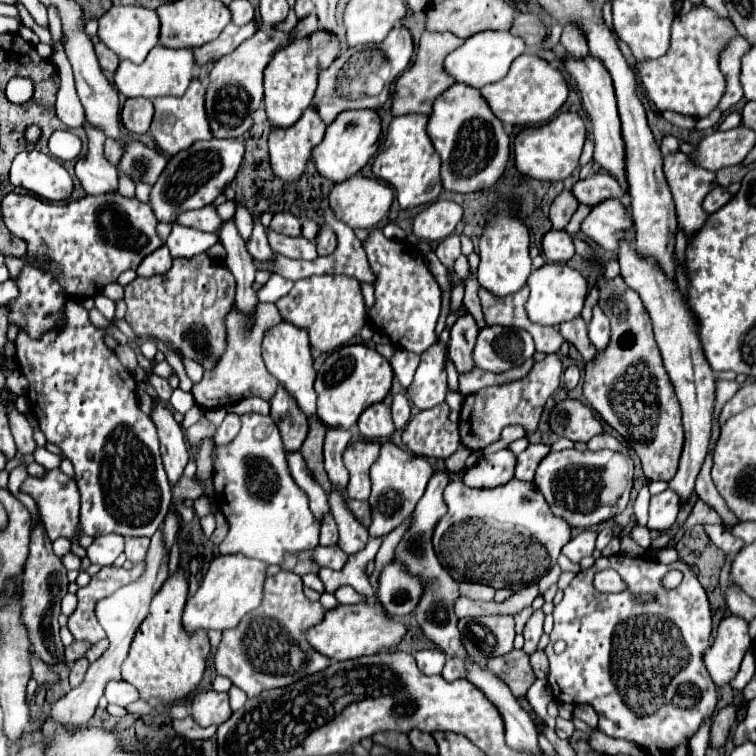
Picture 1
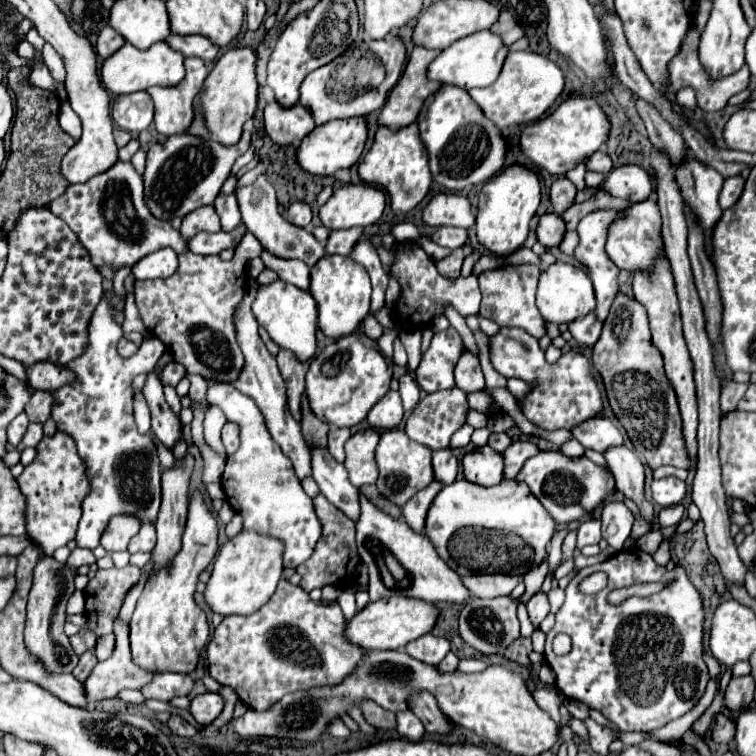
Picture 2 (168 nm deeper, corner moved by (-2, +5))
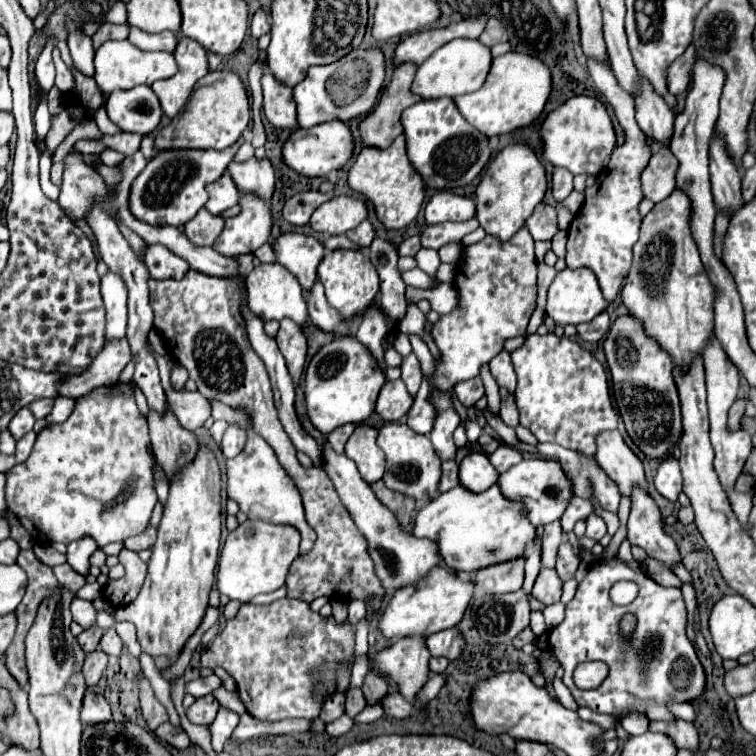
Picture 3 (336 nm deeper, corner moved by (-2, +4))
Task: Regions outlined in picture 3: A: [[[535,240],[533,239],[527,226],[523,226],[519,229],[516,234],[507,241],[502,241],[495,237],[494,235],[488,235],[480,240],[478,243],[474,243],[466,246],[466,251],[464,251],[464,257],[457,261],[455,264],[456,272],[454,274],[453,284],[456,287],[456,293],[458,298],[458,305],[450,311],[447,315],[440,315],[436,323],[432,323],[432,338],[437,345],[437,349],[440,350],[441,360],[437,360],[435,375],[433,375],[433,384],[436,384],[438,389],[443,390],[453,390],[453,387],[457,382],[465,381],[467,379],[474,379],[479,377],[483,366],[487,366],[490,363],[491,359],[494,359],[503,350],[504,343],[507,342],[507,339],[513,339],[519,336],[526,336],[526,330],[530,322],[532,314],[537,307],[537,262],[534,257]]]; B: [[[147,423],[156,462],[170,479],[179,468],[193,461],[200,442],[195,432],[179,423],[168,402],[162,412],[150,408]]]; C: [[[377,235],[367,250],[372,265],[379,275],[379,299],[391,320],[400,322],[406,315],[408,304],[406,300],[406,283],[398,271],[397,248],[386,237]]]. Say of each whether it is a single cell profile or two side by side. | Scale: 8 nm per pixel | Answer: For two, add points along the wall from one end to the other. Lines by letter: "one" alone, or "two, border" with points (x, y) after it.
A: one
B: one
C: one

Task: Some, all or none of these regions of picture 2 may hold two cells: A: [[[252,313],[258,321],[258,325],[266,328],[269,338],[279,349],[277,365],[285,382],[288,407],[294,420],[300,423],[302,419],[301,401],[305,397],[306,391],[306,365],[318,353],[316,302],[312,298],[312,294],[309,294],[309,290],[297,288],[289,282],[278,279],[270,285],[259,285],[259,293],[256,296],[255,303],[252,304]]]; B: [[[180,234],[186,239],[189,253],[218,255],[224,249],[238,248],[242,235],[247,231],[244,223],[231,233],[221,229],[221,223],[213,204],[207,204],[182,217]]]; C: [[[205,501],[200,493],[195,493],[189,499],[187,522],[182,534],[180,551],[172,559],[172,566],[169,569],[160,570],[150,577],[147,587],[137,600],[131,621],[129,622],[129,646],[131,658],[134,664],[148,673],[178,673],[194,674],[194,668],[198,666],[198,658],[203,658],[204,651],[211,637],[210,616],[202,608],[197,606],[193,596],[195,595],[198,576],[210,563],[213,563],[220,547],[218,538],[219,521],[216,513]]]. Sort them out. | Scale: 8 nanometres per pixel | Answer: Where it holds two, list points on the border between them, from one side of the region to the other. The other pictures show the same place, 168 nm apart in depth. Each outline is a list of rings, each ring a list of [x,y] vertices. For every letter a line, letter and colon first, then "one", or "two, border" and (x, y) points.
A: two, border (279, 350), (284, 349), (290, 352), (298, 361), (306, 364)
B: two, border (221, 229), (215, 232), (200, 230), (186, 239)
C: one

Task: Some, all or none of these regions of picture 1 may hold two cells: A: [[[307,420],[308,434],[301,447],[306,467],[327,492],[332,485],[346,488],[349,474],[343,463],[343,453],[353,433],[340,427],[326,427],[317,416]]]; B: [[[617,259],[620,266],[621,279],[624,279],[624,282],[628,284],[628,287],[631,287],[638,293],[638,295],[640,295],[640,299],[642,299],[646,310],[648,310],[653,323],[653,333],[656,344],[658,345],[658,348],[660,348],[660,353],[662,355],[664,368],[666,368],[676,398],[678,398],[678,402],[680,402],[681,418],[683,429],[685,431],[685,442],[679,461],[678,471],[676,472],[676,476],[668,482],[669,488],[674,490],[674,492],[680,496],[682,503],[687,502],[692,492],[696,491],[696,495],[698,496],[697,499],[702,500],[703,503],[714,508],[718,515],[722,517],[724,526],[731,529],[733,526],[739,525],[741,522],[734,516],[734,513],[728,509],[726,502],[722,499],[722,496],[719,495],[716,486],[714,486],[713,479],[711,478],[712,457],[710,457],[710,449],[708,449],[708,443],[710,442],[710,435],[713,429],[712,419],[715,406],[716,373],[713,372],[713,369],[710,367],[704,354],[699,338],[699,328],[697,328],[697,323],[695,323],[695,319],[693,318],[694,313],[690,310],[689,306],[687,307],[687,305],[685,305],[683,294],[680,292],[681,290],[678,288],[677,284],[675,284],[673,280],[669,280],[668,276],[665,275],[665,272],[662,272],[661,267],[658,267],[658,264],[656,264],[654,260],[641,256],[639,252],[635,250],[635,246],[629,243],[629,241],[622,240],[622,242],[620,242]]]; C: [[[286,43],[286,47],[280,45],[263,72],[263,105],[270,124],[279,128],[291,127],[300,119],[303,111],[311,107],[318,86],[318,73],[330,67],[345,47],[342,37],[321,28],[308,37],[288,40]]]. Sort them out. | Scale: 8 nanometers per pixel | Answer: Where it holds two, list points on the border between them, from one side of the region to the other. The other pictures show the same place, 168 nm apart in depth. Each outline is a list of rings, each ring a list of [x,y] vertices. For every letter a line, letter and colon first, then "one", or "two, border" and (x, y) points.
A: two, border (329, 427), (324, 434), (322, 458), (325, 473), (332, 484)
B: two, border (707, 448), (694, 482), (695, 490)
C: one

